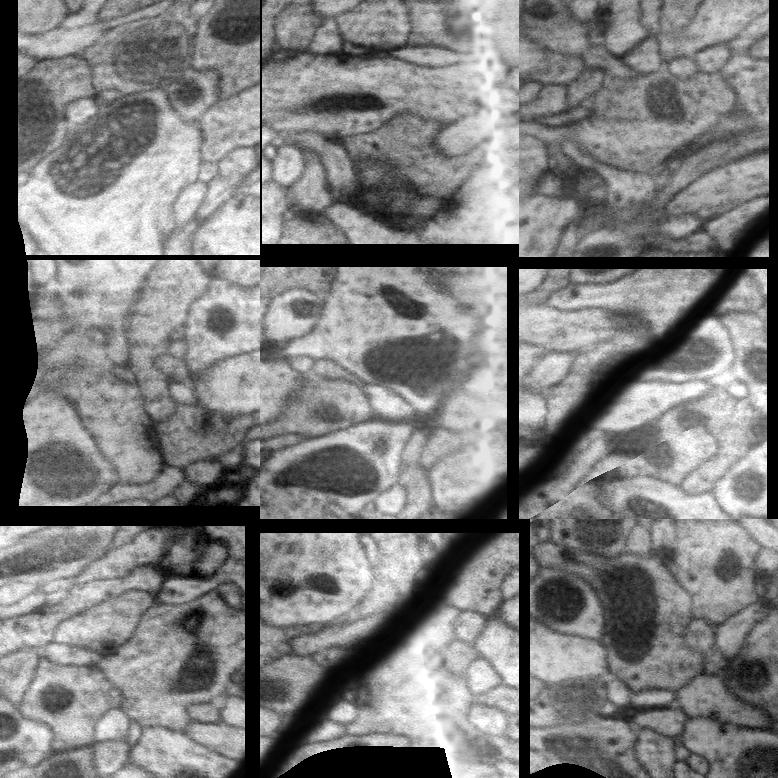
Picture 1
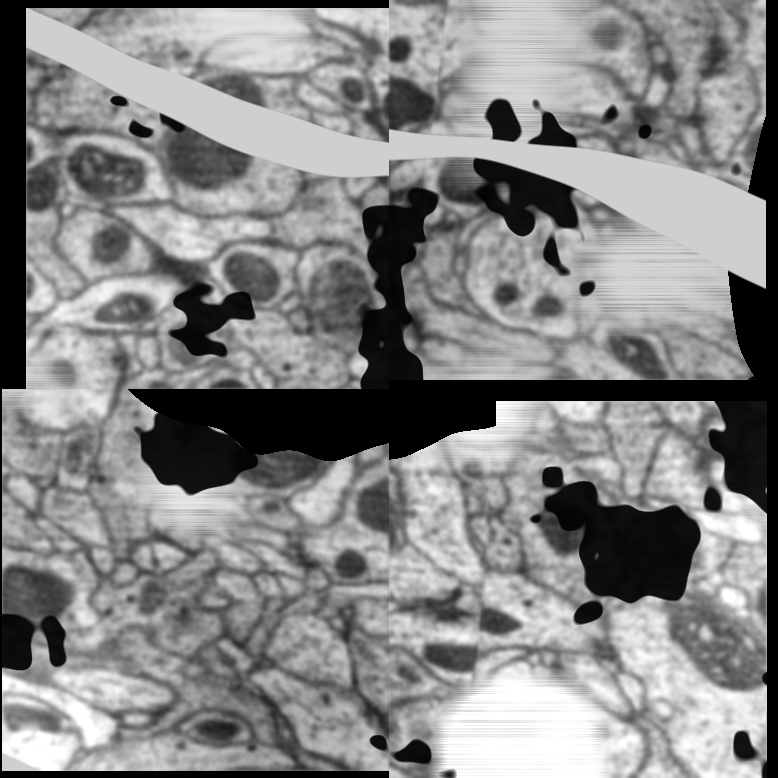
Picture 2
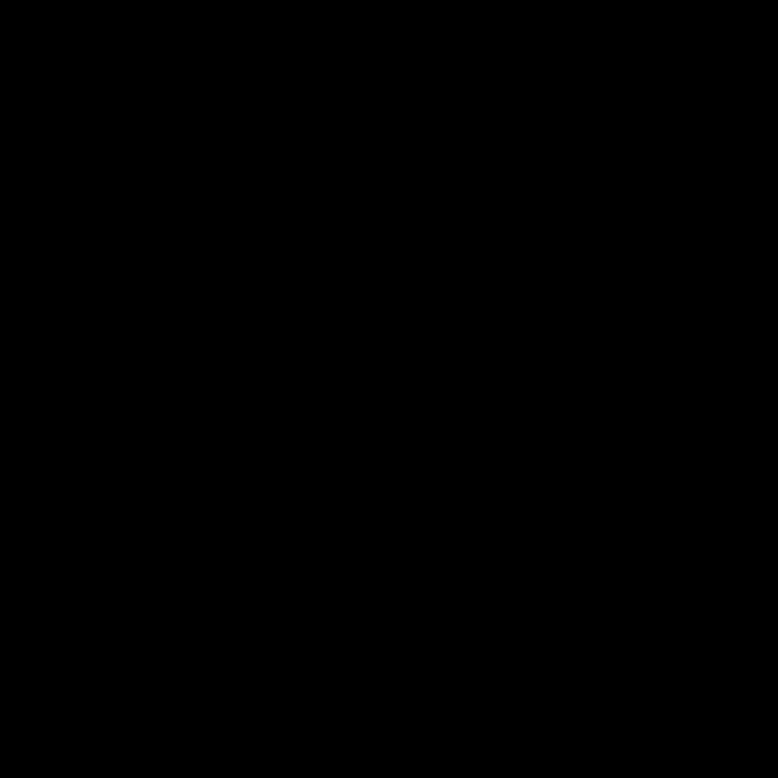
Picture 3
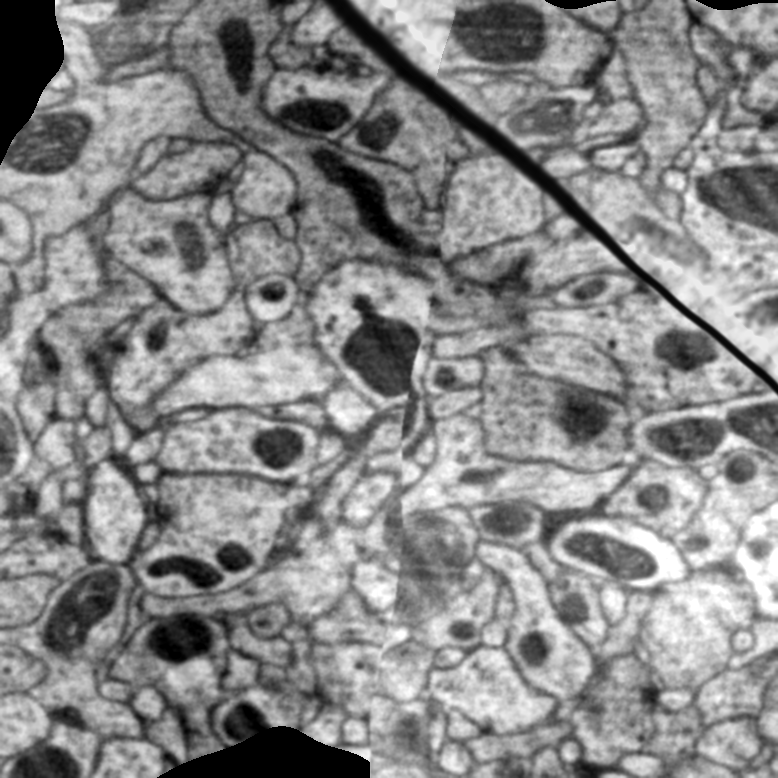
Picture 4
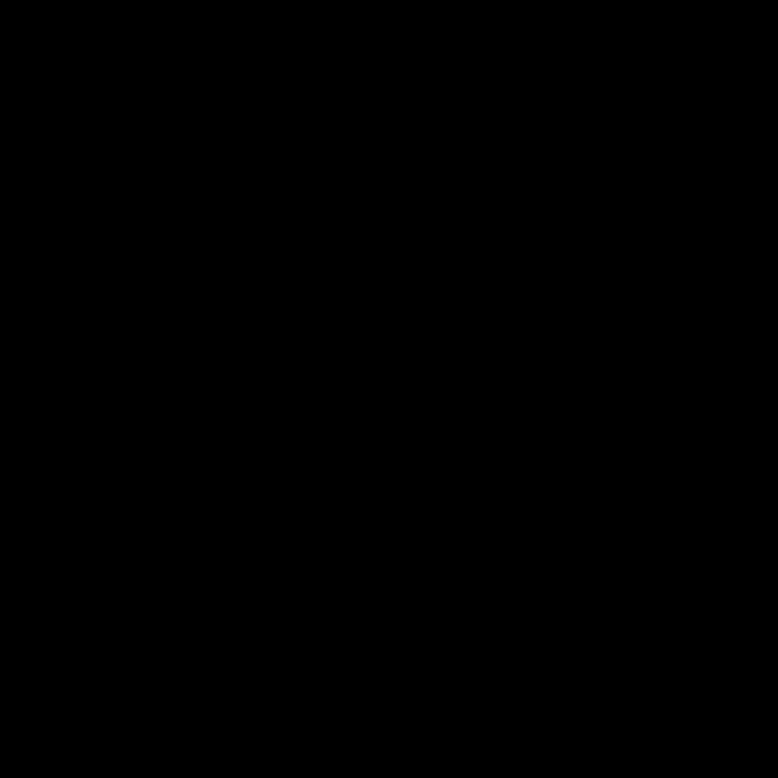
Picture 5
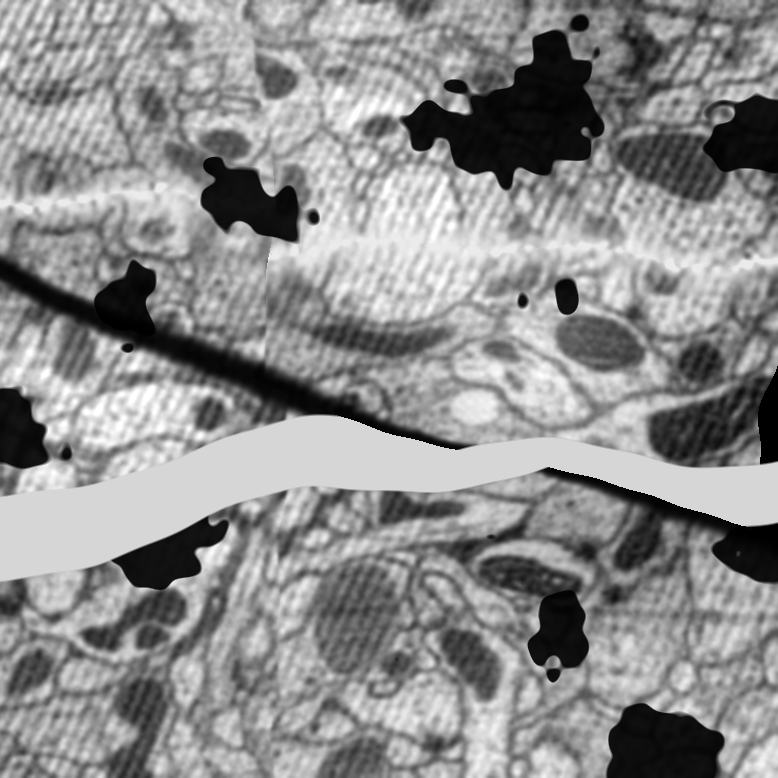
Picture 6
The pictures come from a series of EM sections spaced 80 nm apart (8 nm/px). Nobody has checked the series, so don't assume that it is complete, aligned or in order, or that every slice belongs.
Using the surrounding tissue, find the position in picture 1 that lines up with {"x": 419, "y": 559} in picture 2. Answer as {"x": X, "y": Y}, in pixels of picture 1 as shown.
{"x": 375, "y": 1}

